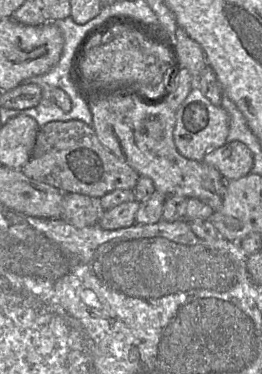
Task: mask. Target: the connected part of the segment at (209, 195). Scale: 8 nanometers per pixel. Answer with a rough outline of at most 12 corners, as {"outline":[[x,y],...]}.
{"outline":[[167,101],[88,103],[101,144],[164,198],[221,209],[227,181],[178,152]]}

